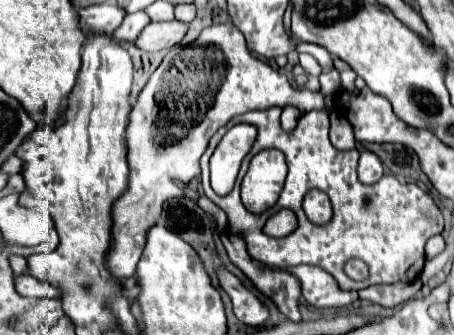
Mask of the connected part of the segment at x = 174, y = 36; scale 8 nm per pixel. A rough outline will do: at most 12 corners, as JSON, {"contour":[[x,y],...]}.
{"contour":[[150,22],[134,40],[144,52],[178,44],[186,24]]}

